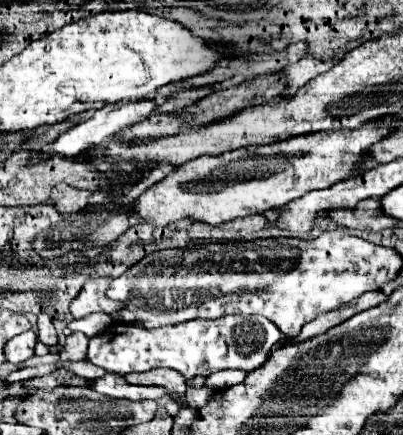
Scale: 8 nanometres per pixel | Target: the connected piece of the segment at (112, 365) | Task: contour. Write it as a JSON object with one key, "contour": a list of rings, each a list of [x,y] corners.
{"contour":[[[226,315],[222,319],[194,319],[176,327],[160,327],[154,331],[146,331],[146,329],[138,329],[132,325],[124,325],[124,323],[114,323],[110,325],[102,335],[96,335],[90,339],[88,345],[88,359],[92,365],[102,367],[108,373],[116,373],[120,377],[134,373],[134,371],[150,371],[156,367],[168,367],[178,371],[186,381],[190,381],[192,377],[208,377],[214,371],[222,371],[222,369],[242,369],[246,373],[262,367],[270,355],[270,351],[282,341],[282,333],[278,327],[274,327],[274,323],[270,323],[266,317],[262,315],[252,315],[252,327],[250,327],[250,319],[244,319],[240,315]]]}

